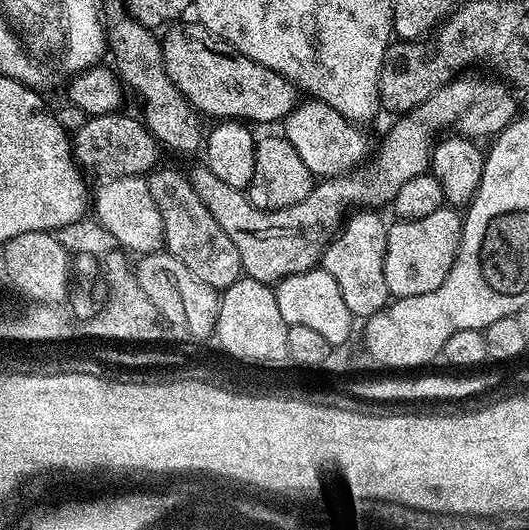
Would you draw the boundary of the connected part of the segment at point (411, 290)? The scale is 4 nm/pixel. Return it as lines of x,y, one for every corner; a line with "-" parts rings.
444,205
415,220
396,220
388,226
385,253
385,281
388,294
395,299
429,294
444,282
459,250
462,216

